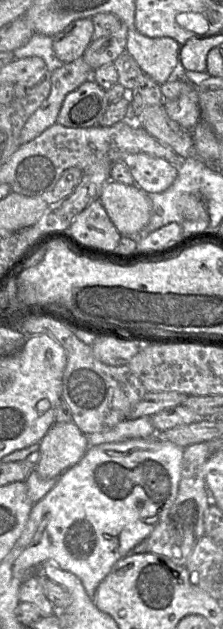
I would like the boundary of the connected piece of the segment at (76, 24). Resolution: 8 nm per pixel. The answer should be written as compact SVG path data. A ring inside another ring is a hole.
M91 18L78 19L68 24L53 37L53 50L57 58L64 64L81 58L93 41L93 30Z

